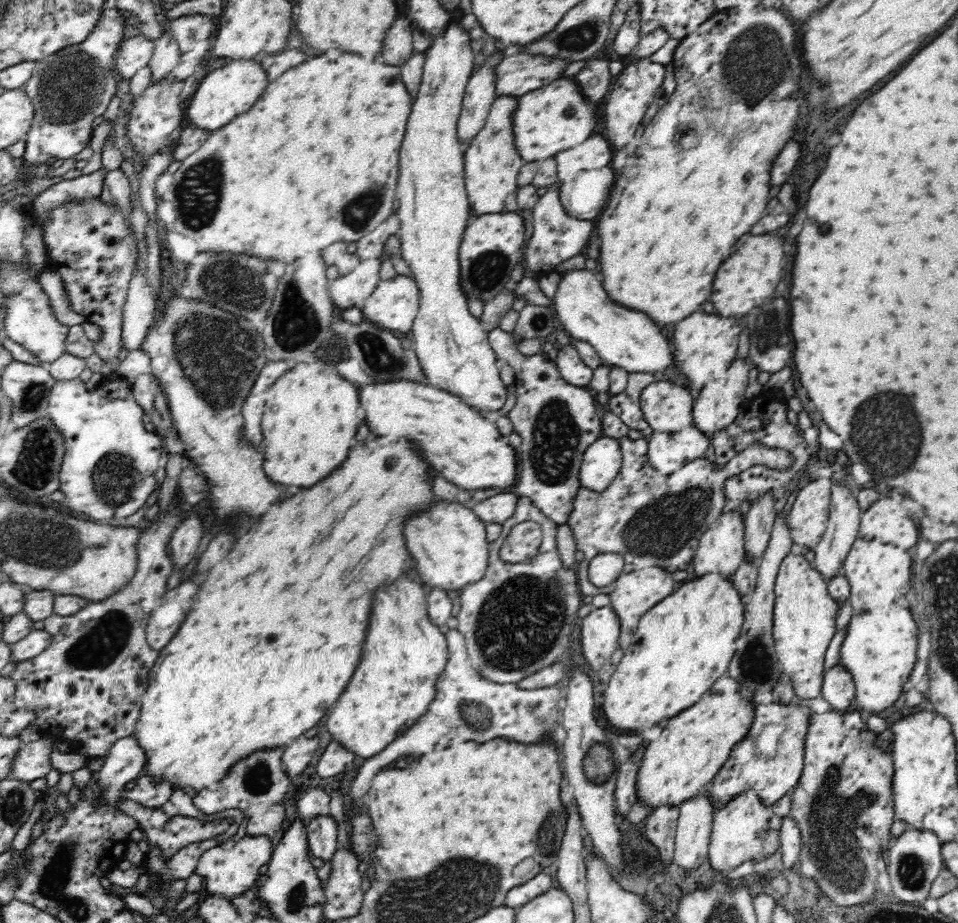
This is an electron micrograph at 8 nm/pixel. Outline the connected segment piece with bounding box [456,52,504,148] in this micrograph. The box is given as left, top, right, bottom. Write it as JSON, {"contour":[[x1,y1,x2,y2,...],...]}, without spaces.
{"contour":[[494,52,469,79,456,124,456,137,464,148,467,148,486,122,486,117,496,98,494,66,503,57,500,53]]}

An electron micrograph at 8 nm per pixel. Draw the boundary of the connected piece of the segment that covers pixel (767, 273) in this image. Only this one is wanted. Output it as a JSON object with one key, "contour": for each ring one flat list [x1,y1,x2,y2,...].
{"contour":[[750,236,728,260,722,262,714,278,714,292,710,302,720,316,742,316,750,308,760,306,768,298,782,278,784,260,784,240,778,236]]}

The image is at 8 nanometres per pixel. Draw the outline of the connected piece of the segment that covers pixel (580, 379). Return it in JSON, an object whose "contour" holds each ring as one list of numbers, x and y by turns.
{"contour":[[572,343,564,345,558,350,555,365,568,384,584,387,589,384,592,378,592,369,582,362]]}

